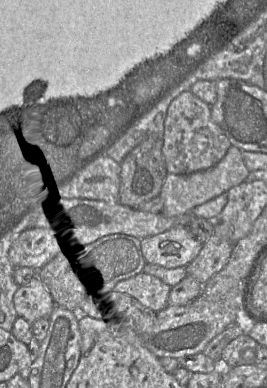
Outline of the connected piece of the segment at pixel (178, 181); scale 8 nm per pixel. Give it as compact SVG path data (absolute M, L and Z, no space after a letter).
M232 145L223 159L212 168L183 175L168 173L158 195L164 203L162 214L166 217L186 217L194 207L227 193L232 187L246 181L248 175L249 170L243 161L242 150Z

